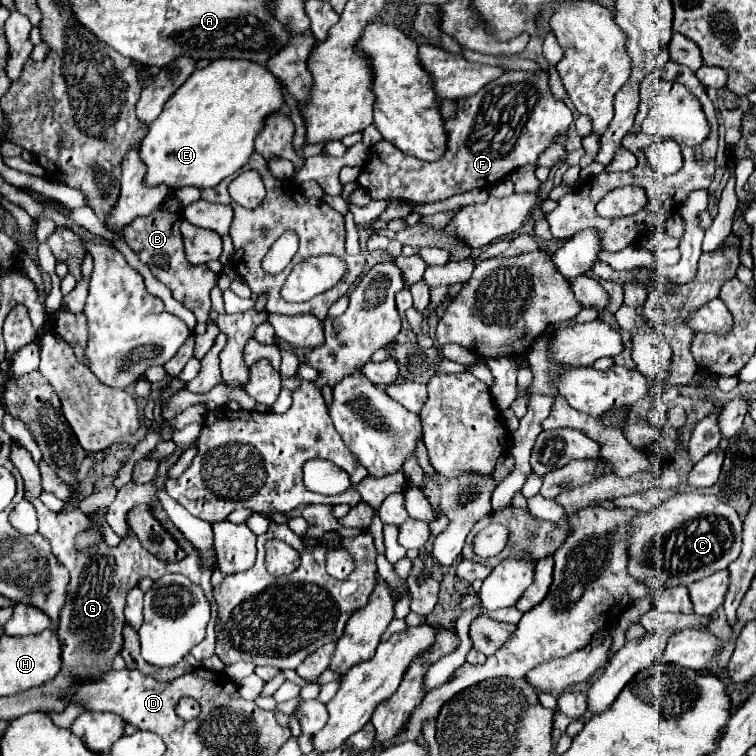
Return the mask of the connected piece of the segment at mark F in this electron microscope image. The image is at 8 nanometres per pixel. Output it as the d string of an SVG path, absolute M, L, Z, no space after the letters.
M504 69L496 81L490 81L472 97L464 97L456 101L456 115L452 119L444 119L444 131L448 133L448 145L444 157L440 157L434 163L420 161L416 157L408 157L406 153L400 153L394 145L388 141L380 141L372 145L370 157L366 165L362 167L362 173L358 175L356 183L372 197L372 199L404 199L412 203L434 203L448 199L456 193L468 191L468 189L488 189L496 181L502 181L506 175L510 175L514 169L536 163L540 153L544 153L554 141L556 135L566 133L570 123L574 121L572 111L558 101L548 85L548 71L512 71Z

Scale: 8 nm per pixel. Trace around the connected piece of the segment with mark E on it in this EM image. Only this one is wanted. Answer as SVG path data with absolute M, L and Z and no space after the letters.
M216 59L204 69L196 69L188 81L166 101L164 111L156 121L148 125L148 133L140 143L140 159L146 165L144 185L156 187L166 185L168 189L182 187L216 187L222 179L234 175L242 165L248 163L254 151L254 137L264 125L264 119L280 109L284 103L278 79L262 65L242 59Z

